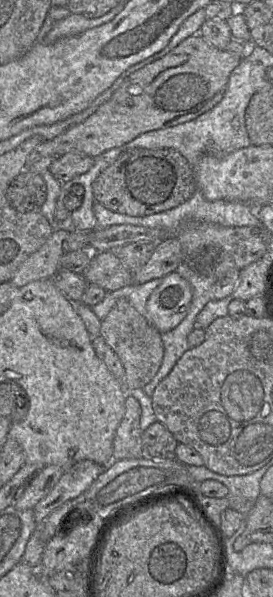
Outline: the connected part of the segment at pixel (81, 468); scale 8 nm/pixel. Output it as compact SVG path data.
M83 460L66 470L52 490L34 506L36 524L65 502L86 491L104 469L94 461Z

